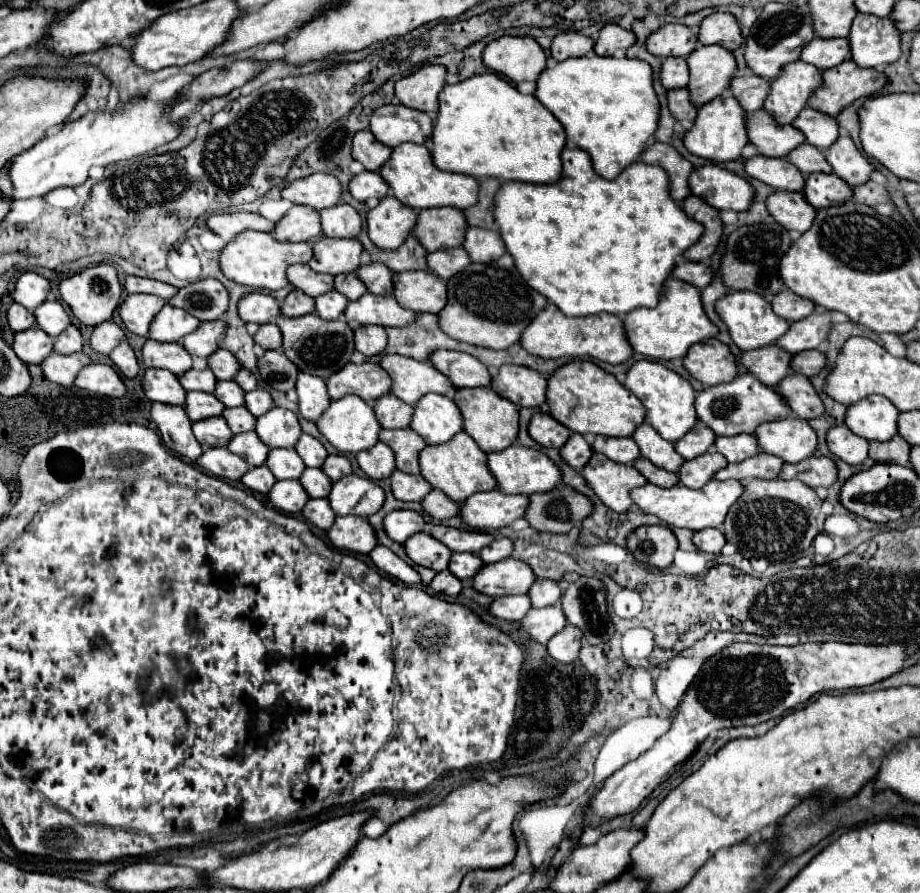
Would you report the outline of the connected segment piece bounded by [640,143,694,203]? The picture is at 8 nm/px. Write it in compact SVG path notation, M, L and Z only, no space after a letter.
M654 143L654 145L646 147L646 151L642 153L640 159L644 163L660 165L662 169L666 169L666 173L670 177L672 199L676 199L680 203L680 201L684 201L690 195L688 177L694 171L694 165L690 161L686 161L672 145L668 145L668 143Z

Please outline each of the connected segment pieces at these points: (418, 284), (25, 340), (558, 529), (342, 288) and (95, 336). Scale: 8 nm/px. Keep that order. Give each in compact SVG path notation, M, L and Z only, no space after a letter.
M432 271L394 273L394 295L416 313L440 313L448 301L444 281Z
M32 327L14 335L12 349L22 361L30 365L30 363L42 363L52 353L54 349L52 345L54 339L48 337L48 333L44 333L40 327Z
M562 483L548 493L532 495L528 513L524 517L534 529L560 535L568 533L572 525L578 525L592 515L592 505L594 503L588 501L588 497Z
M342 273L336 277L336 291L340 291L344 297L348 297L350 301L360 299L368 289L364 285L364 281L360 281L360 277L356 273Z
M108 321L108 323L100 323L94 327L94 333L90 337L90 345L94 351L108 355L124 339L126 337L124 337L122 327L118 327L114 321Z

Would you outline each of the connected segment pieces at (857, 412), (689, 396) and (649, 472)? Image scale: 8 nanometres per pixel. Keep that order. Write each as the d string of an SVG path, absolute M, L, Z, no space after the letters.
M872 395L848 407L846 425L868 441L890 441L898 435L898 415L900 411L888 397Z
M642 359L632 365L632 369L626 375L624 385L646 405L648 409L648 421L650 425L660 433L660 437L676 443L680 437L684 437L698 421L694 401L696 401L696 391L690 385L688 379L680 377L676 371L664 367L658 361Z
M638 457L634 465L636 465L636 469L640 473L644 473L644 477L648 479L648 483L654 483L658 487L674 487L674 485L680 483L678 473L670 473L666 469L660 469L660 467L656 467L652 461L648 461L644 457Z

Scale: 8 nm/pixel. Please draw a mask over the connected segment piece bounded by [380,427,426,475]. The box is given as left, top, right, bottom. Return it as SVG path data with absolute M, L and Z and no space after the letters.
M384 429L380 433L380 441L390 445L392 451L396 453L396 469L406 471L406 473L420 473L420 463L418 463L418 455L420 449L426 447L426 441L414 433L414 429L396 429L396 431L388 431Z

